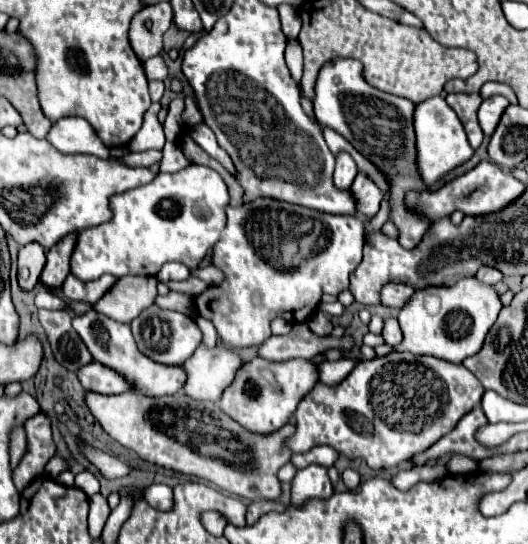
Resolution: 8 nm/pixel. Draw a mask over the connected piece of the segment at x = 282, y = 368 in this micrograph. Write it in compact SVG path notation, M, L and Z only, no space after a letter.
M254 358L252 362L242 364L240 374L236 376L236 394L224 394L220 398L220 410L256 434L272 434L290 422L298 402L314 388L316 382L316 366L308 360L270 362Z

